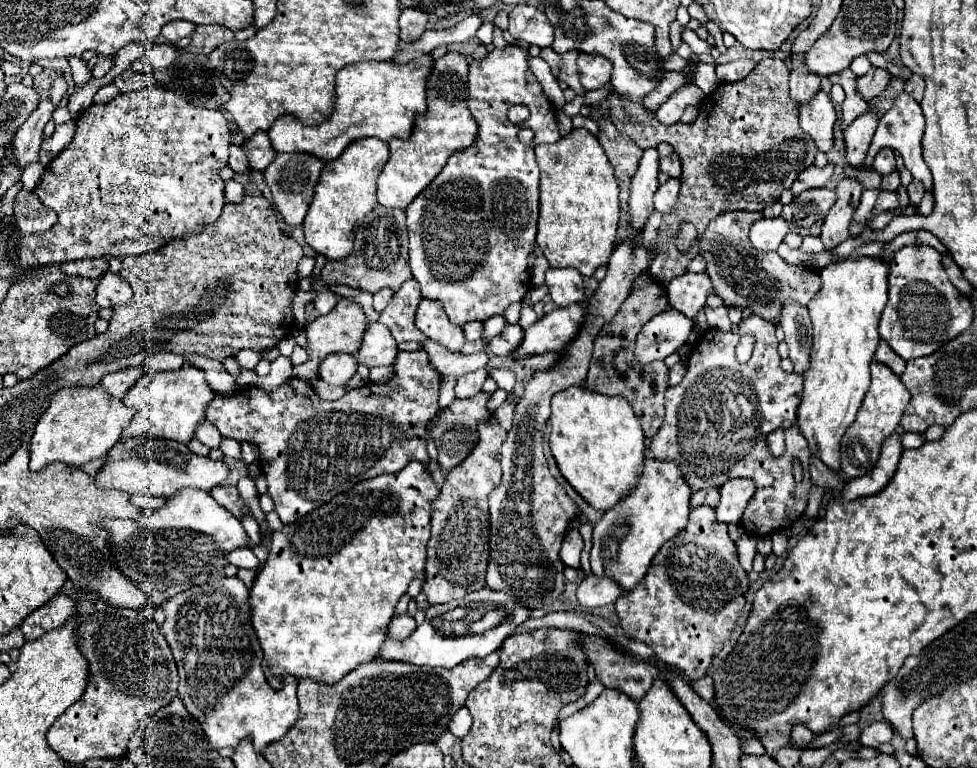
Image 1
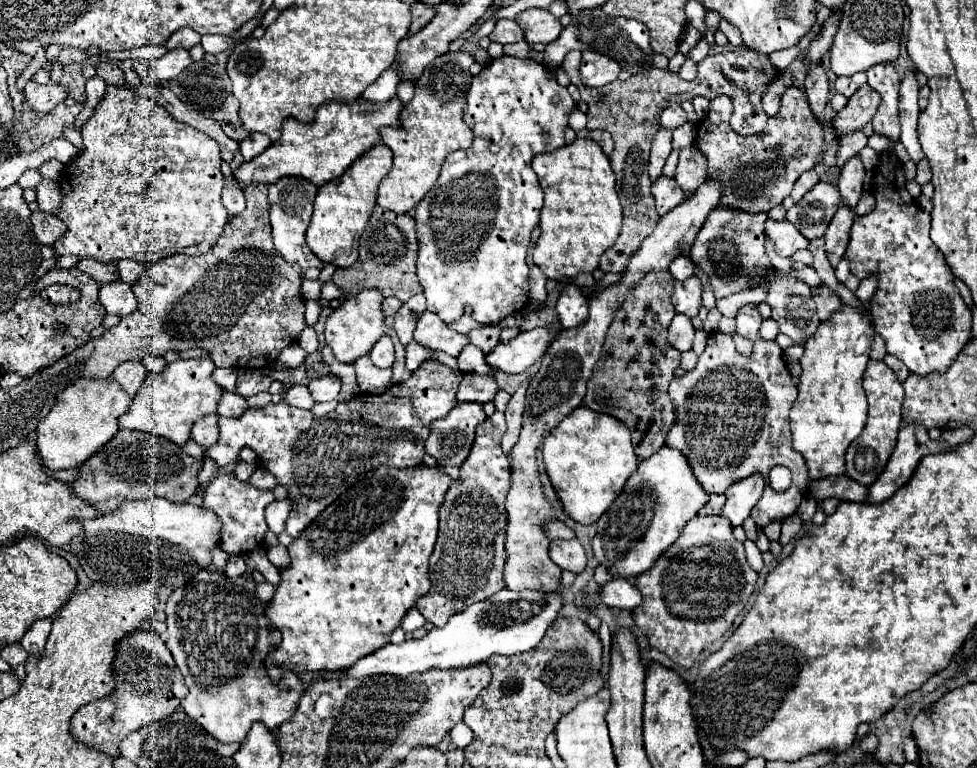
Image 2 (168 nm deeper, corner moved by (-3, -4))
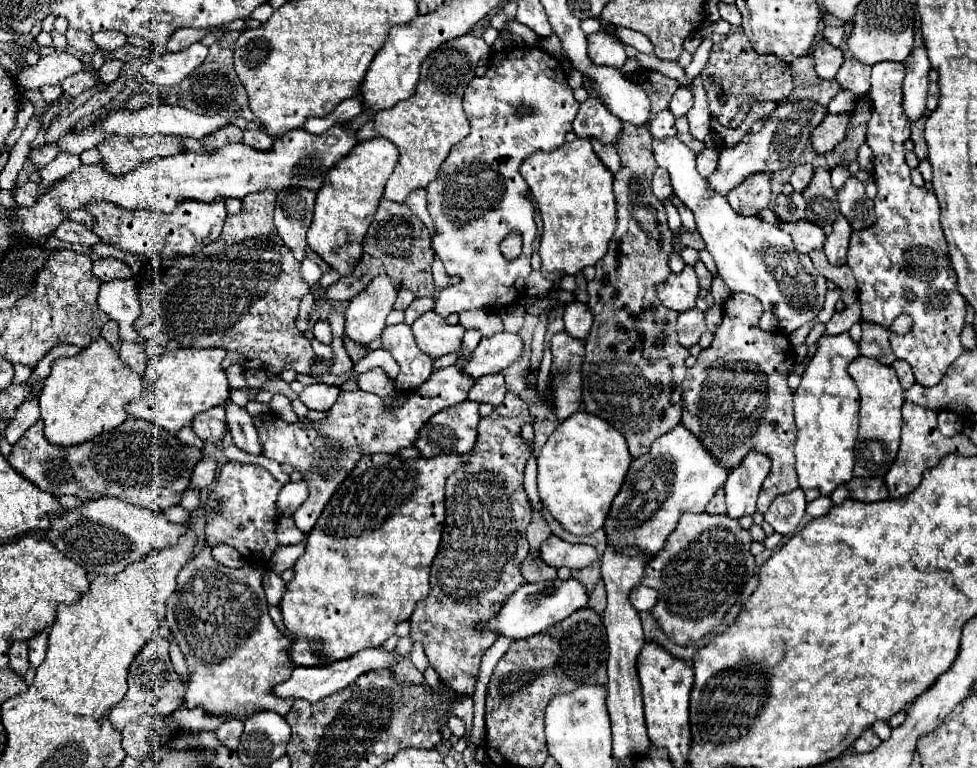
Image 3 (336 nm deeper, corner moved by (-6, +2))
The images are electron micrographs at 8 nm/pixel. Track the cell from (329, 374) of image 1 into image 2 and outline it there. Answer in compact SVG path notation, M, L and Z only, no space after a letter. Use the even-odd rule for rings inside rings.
M332 373L324 375L324 377L318 377L318 379L312 379L308 383L308 389L310 389L310 393L312 393L312 397L314 397L316 403L336 399L338 393L340 393L340 387L342 387L340 377L332 375Z

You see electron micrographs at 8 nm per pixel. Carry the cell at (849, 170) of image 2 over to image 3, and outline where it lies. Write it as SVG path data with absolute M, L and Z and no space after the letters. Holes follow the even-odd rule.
M849 177L847 185L839 191L839 209L849 221L853 231L869 229L875 225L875 211L873 201L867 199L863 183L859 183L855 177Z

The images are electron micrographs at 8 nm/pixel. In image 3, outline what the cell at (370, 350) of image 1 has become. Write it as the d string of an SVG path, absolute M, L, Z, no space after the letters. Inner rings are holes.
M407 323L385 327L381 339L383 339L383 349L387 349L401 367L395 379L395 385L399 389L415 391L421 383L429 379L433 361L417 347L411 327Z

